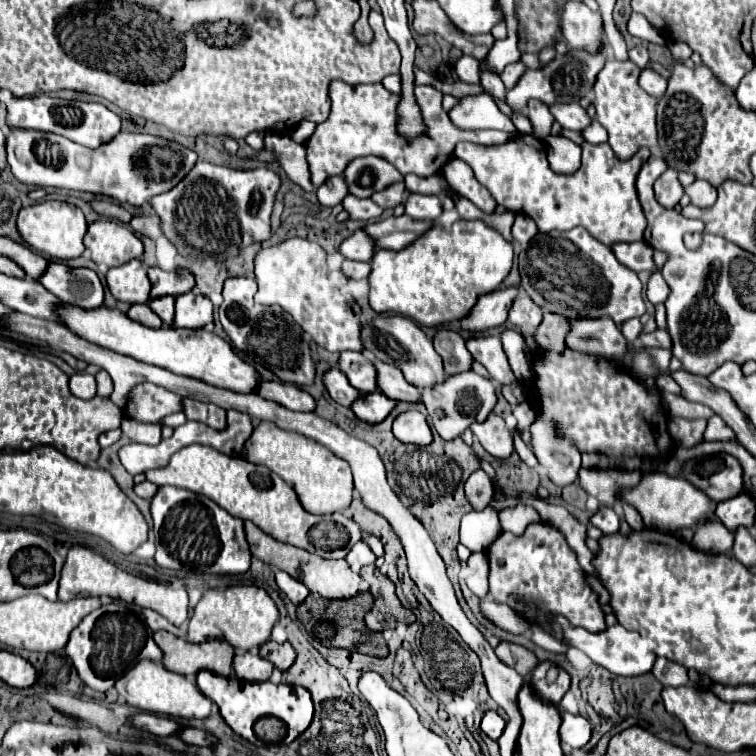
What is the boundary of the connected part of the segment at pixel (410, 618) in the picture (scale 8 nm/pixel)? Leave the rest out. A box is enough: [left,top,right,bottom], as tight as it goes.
[361,566,415,630]

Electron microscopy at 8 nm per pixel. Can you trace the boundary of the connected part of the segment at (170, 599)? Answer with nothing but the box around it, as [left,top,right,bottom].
[59,546,189,626]

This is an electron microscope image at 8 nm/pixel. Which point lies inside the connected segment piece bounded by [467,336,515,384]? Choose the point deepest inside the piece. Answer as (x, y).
(486, 349)

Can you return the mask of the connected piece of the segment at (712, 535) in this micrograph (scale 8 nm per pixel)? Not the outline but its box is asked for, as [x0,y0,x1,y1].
[691,518,733,554]

